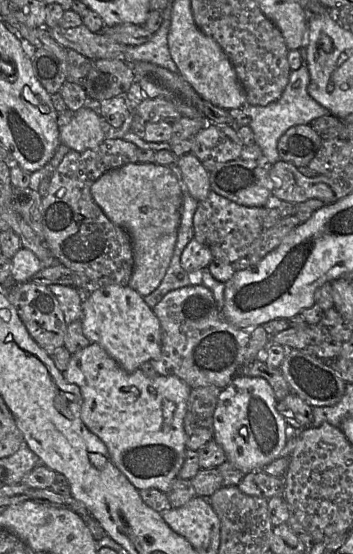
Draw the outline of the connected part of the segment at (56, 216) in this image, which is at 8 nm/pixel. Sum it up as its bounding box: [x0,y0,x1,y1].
[41,139,138,286]

